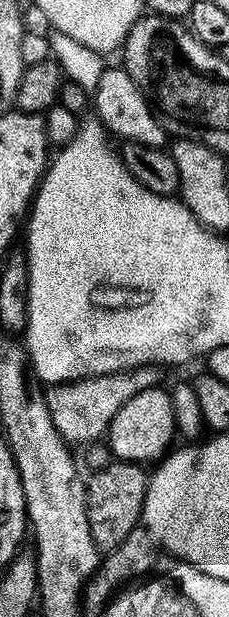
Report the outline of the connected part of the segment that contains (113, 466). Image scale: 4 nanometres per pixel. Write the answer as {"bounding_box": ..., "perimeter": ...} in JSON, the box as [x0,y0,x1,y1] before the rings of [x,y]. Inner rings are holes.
{"bounding_box":[86,461,148,553],"perimeter":[[[111,461],[104,471],[86,480],[89,533],[93,533],[93,541],[99,546],[100,552],[110,553],[130,535],[136,534],[143,518],[148,478],[148,472],[140,464]]]}

